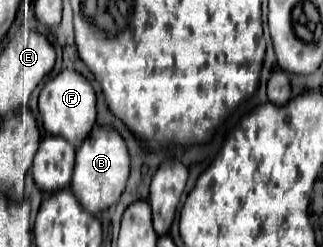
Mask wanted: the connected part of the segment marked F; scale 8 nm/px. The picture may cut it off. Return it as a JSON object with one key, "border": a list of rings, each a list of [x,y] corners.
{"border":[[[64,69],[56,77],[48,79],[44,89],[40,91],[40,117],[48,135],[64,137],[70,145],[80,147],[82,141],[90,135],[96,121],[96,95],[92,85],[76,71]]]}

